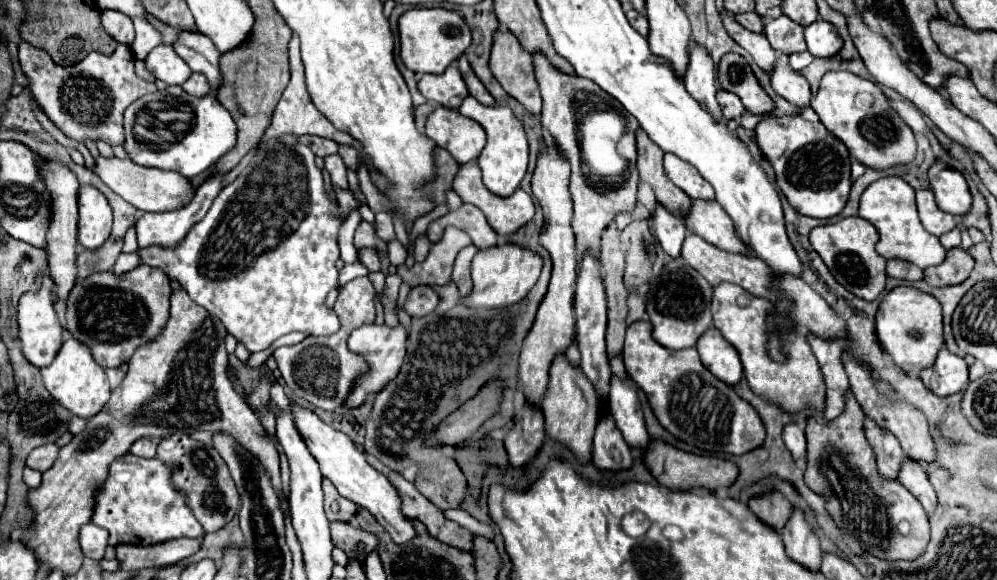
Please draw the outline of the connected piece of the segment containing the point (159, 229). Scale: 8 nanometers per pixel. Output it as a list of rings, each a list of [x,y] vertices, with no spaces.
[[[225,176],[207,178],[197,188],[195,198],[185,208],[159,212],[159,214],[143,214],[135,224],[139,246],[149,246],[149,244],[173,246],[173,244],[177,244],[177,240],[181,240],[181,236],[185,236],[185,230],[189,230],[197,220],[201,220],[205,216],[213,198],[217,196],[217,192],[221,192],[223,178]]]

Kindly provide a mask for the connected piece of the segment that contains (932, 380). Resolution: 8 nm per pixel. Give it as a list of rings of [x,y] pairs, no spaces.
[[[941,348],[935,364],[921,372],[921,380],[937,396],[957,394],[957,392],[965,390],[965,386],[969,382],[967,362],[961,356],[951,354],[947,348]]]

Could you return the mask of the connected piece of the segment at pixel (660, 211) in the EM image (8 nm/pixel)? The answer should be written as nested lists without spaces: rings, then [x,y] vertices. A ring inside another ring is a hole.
[[[657,206],[657,212],[651,218],[651,226],[653,226],[655,236],[659,238],[663,250],[671,258],[679,258],[683,240],[687,236],[687,226],[683,224],[683,220],[673,216],[671,212],[665,212],[665,208]]]

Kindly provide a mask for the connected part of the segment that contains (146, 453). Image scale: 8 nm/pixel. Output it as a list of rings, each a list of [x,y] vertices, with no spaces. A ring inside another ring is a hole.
[[[141,438],[141,440],[137,440],[137,444],[133,444],[131,452],[135,456],[141,456],[141,458],[153,458],[155,456],[155,448],[157,448],[157,442],[155,440]]]

